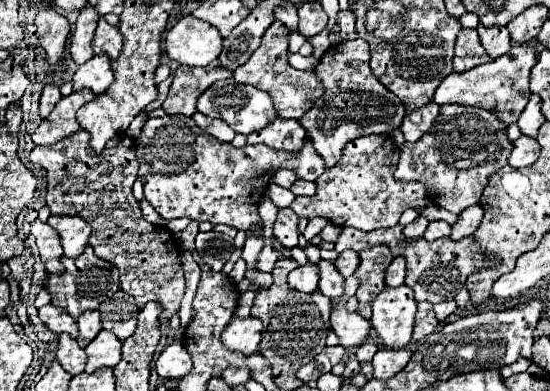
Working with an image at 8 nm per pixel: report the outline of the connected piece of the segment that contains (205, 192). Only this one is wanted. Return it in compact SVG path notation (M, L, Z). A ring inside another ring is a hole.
M165 115L157 119L147 119L135 141L135 151L139 159L139 179L143 181L145 199L155 207L155 211L165 219L191 217L195 221L223 223L247 233L247 263L245 277L259 289L273 285L271 273L257 271L255 263L263 249L263 233L253 231L259 225L257 205L261 203L273 175L279 169L291 169L299 179L315 181L325 171L325 161L313 149L309 137L301 151L277 151L267 145L245 145L233 147L231 143L215 141L205 133L191 117L185 115Z

